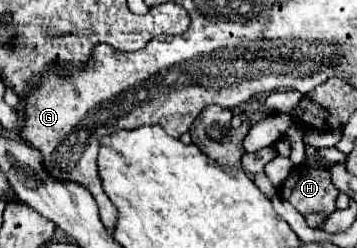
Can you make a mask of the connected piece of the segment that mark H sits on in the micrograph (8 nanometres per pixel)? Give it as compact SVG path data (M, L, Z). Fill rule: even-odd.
M309 164L293 166L291 176L283 182L279 192L303 214L311 228L319 228L319 224L335 212L337 188L323 168L311 168Z

